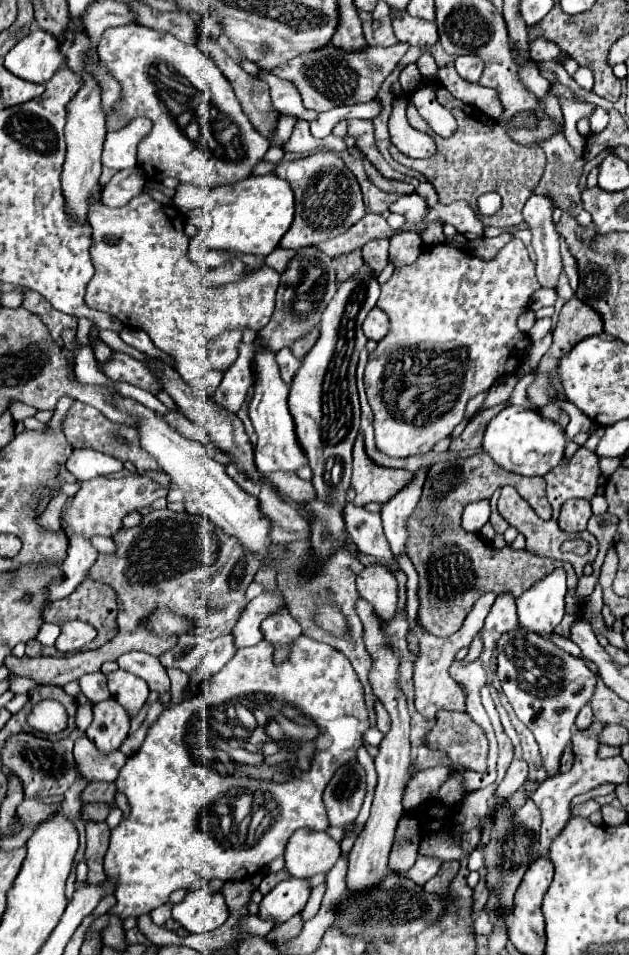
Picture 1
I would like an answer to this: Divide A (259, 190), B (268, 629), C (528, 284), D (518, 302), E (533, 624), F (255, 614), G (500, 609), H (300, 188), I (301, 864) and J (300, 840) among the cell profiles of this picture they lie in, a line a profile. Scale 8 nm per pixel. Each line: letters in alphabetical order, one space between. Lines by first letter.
A
B
C D
E
F
G
H
I J

